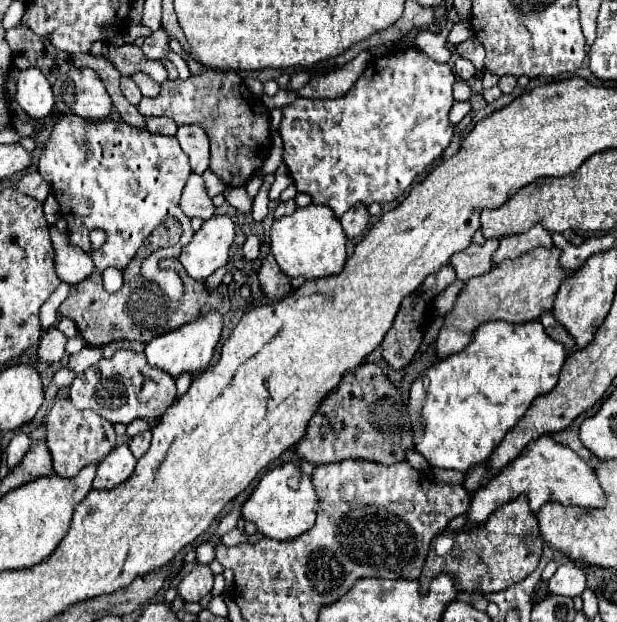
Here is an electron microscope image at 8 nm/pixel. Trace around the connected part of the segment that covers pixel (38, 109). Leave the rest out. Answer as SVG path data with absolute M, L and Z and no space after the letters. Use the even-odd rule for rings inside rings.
M36 68L20 72L16 102L30 118L40 120L48 116L54 106L54 96L52 96L52 86L46 80L46 76L40 74Z

